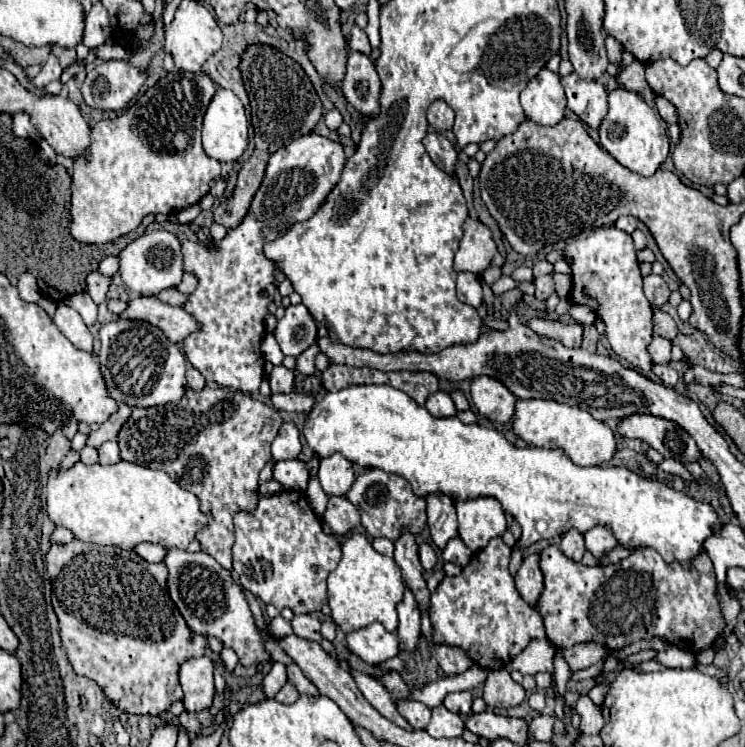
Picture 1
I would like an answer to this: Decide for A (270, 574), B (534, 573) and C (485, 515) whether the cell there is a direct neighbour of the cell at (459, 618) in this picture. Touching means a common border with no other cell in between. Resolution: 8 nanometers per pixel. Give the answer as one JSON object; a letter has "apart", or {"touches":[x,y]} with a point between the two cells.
{"A":"apart","B":{"touches":[519,594]},"C":{"touches":[487,543]}}

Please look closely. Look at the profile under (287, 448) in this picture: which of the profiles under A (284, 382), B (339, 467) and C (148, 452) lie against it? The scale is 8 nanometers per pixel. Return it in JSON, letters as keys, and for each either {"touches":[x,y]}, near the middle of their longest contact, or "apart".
{"A":"apart","B":"apart","C":{"touches":[273,440]}}

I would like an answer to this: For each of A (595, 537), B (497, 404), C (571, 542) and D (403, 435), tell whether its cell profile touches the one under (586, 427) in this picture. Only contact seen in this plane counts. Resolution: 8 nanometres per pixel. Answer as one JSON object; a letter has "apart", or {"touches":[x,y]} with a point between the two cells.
{"A":"apart","B":{"touches":[514,409]},"C":"apart","D":{"touches":[566,455]}}

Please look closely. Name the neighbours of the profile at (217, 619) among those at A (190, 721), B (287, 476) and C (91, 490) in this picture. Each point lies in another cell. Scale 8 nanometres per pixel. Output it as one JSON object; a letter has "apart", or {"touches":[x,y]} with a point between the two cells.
{"A":"apart","B":"apart","C":{"touches":[176,548]}}

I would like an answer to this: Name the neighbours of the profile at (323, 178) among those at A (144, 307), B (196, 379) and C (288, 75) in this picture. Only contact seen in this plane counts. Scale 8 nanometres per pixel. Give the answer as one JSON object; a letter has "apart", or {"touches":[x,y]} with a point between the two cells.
{"A":{"touches":[194,319]},"B":{"touches":[199,372]},"C":{"touches":[264,176]}}

